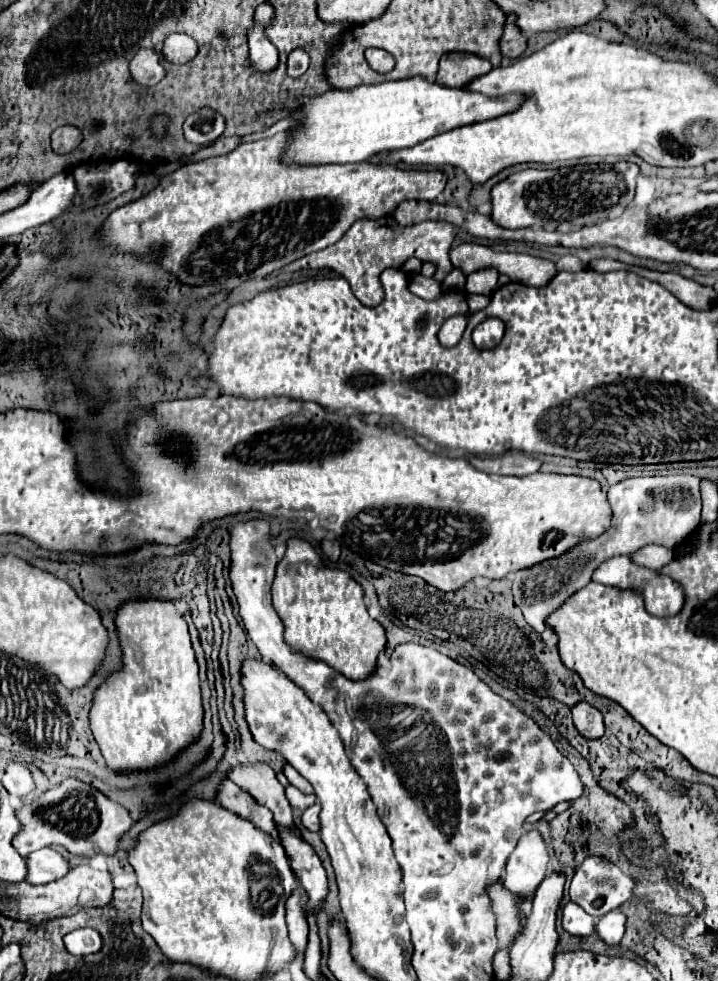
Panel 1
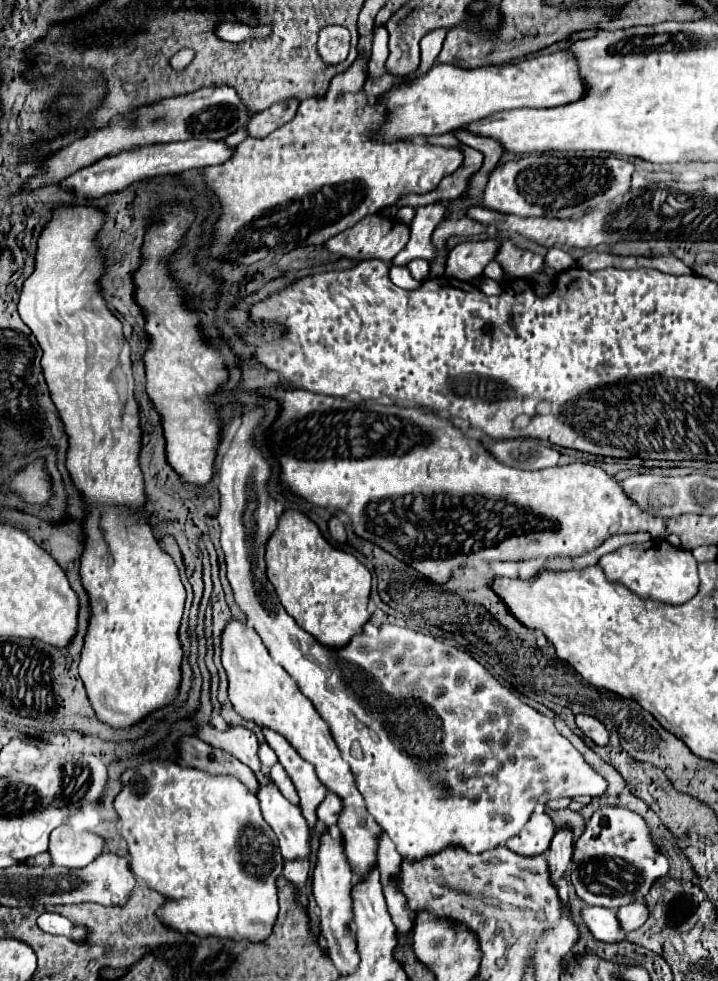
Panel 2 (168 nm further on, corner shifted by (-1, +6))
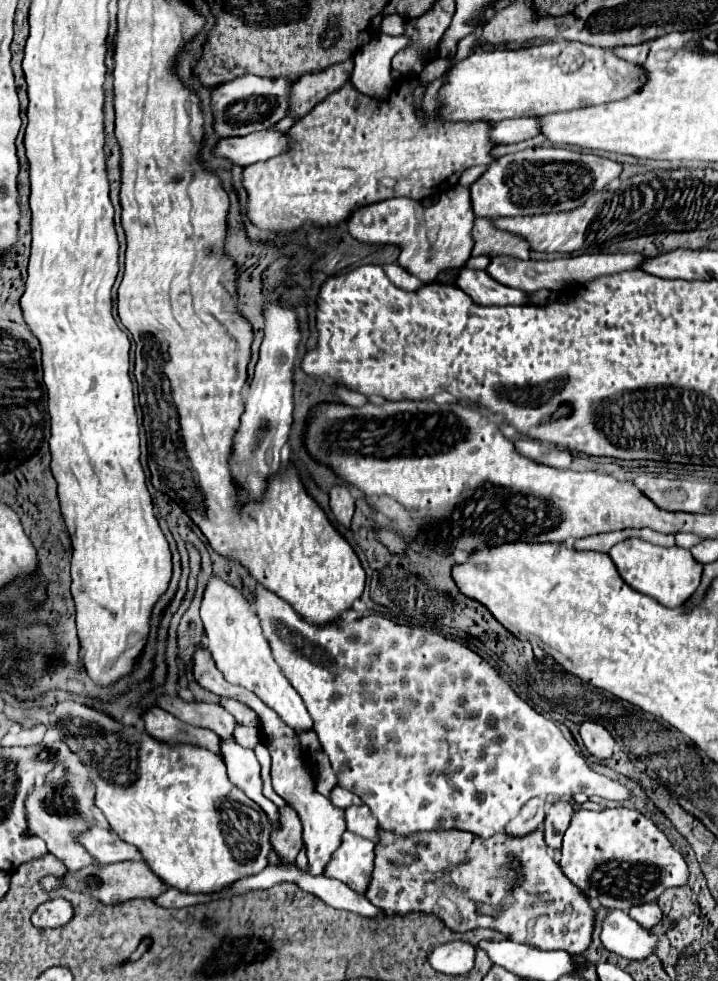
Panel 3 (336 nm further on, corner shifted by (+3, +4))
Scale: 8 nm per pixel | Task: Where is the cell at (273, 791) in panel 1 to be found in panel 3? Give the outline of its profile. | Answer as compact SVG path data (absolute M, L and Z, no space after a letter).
M160 695L156 699L156 703L158 703L158 707L166 709L168 713L176 715L178 719L182 719L190 725L212 729L218 737L232 737L234 735L236 719L220 705L200 703L200 701L188 703L180 697L170 697L170 695Z

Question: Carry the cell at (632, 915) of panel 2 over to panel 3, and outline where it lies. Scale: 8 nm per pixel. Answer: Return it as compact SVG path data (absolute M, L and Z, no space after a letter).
M644 903L644 905L632 907L630 917L636 919L646 929L652 929L662 919L662 911L660 911L660 907L656 903Z

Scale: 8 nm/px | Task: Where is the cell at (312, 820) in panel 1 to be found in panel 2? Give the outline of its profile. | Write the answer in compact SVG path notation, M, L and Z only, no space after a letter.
M328 793L316 811L318 821L322 821L326 827L334 827L338 813L340 813L340 799L336 799L336 795Z

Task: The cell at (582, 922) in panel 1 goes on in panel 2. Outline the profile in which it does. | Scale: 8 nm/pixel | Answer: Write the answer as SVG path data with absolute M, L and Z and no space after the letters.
M584 907L580 911L580 915L582 915L582 921L586 923L586 927L590 929L590 933L598 941L614 943L614 941L622 941L624 939L614 911L604 909L604 907Z

